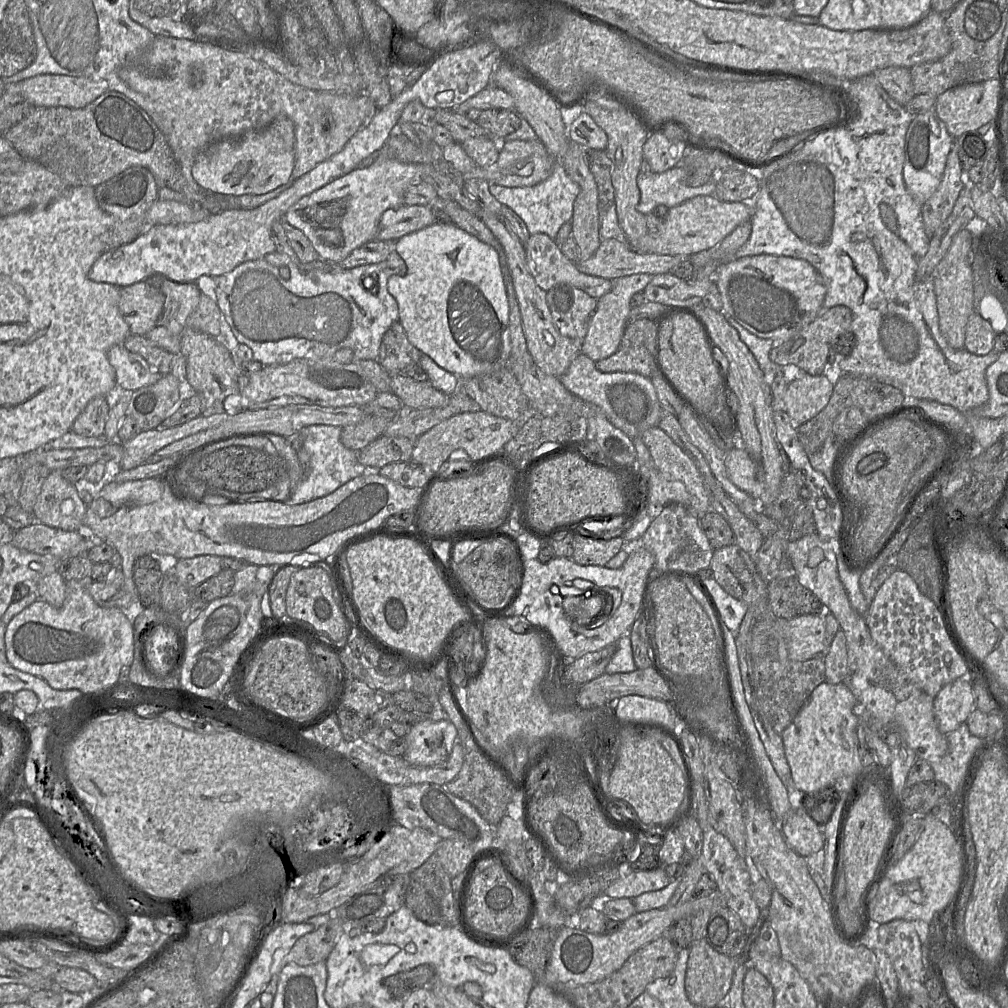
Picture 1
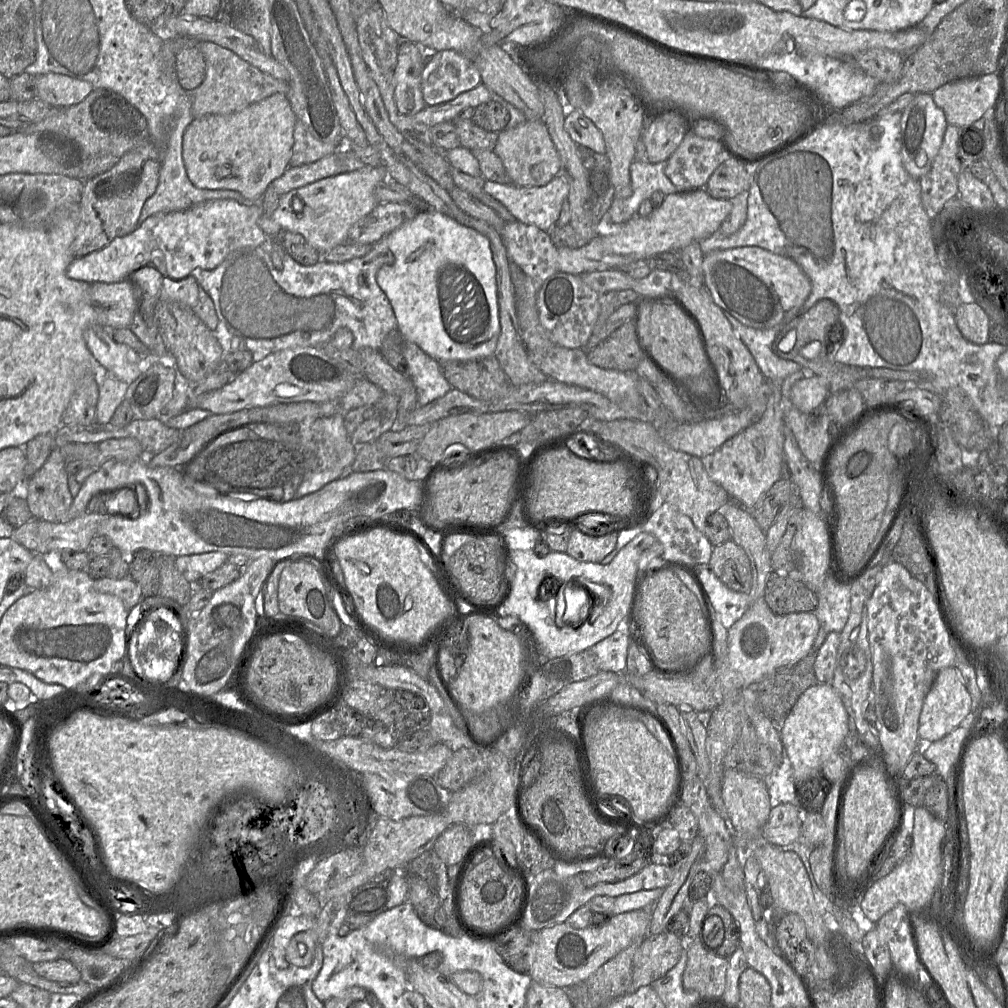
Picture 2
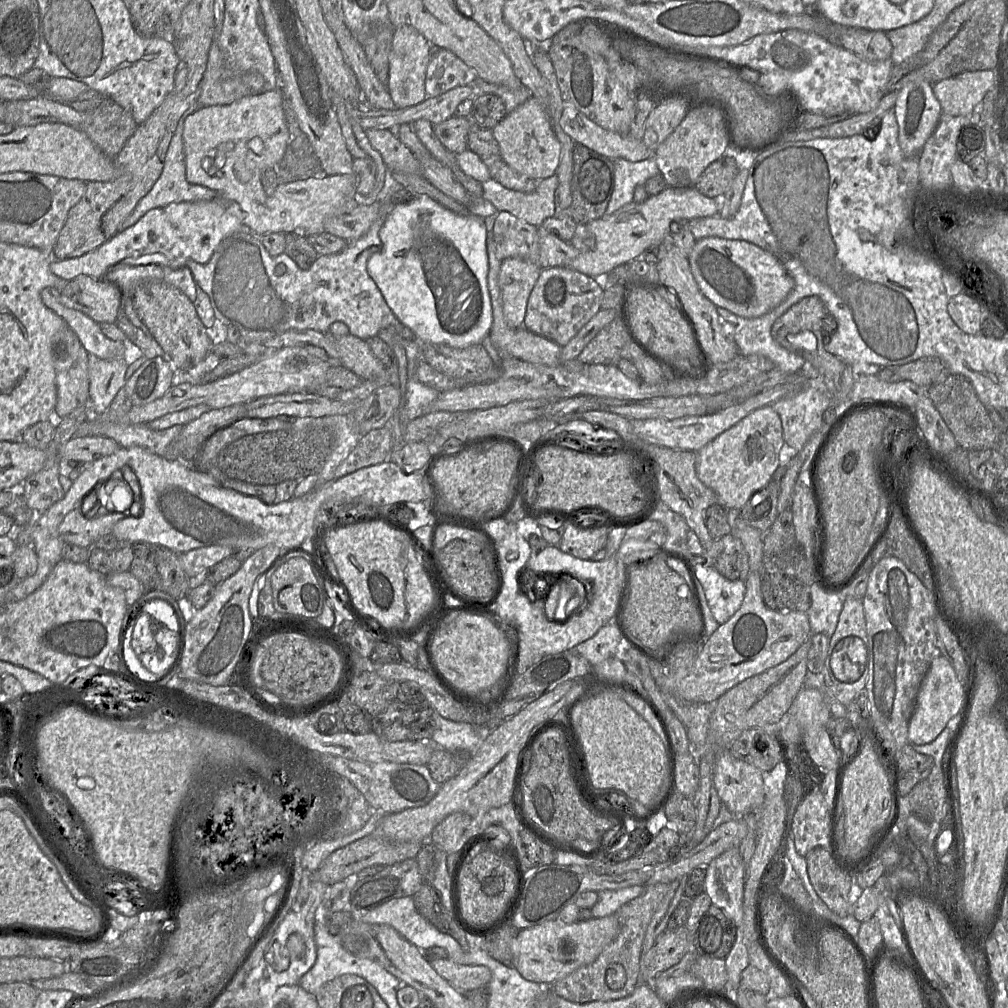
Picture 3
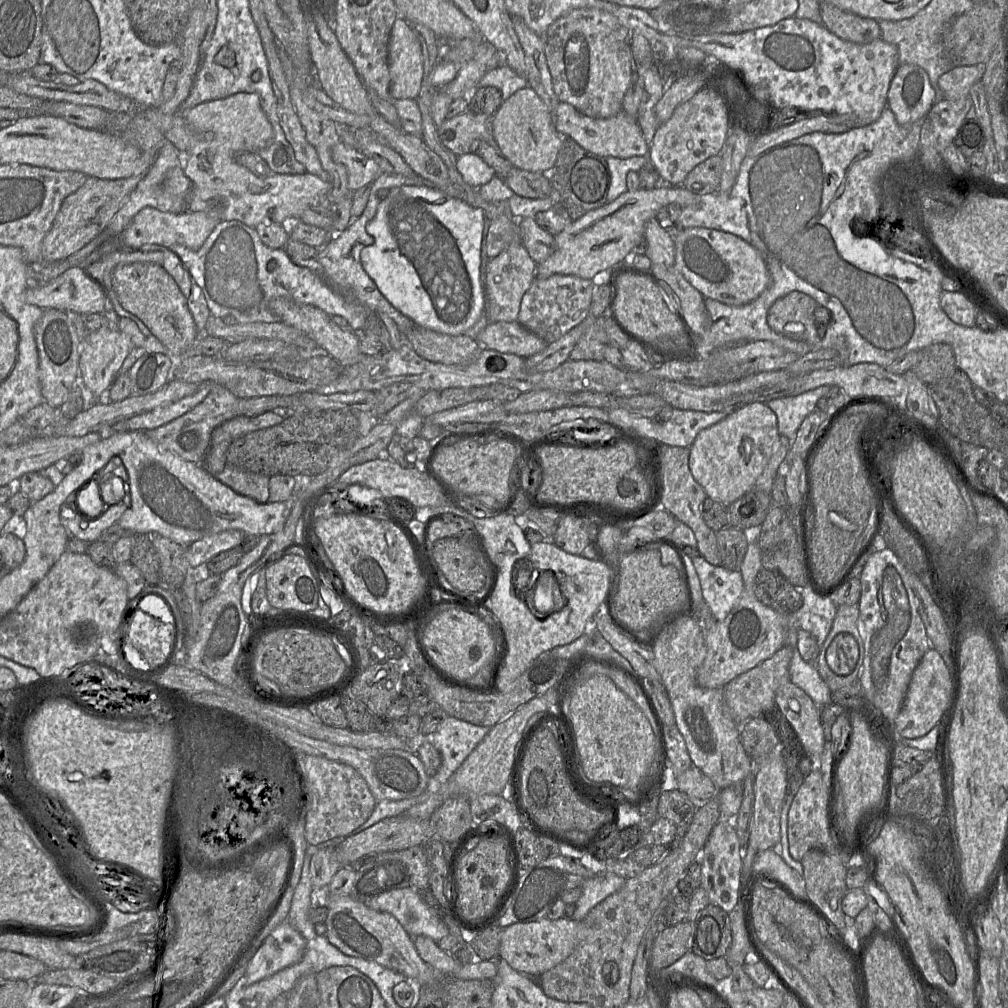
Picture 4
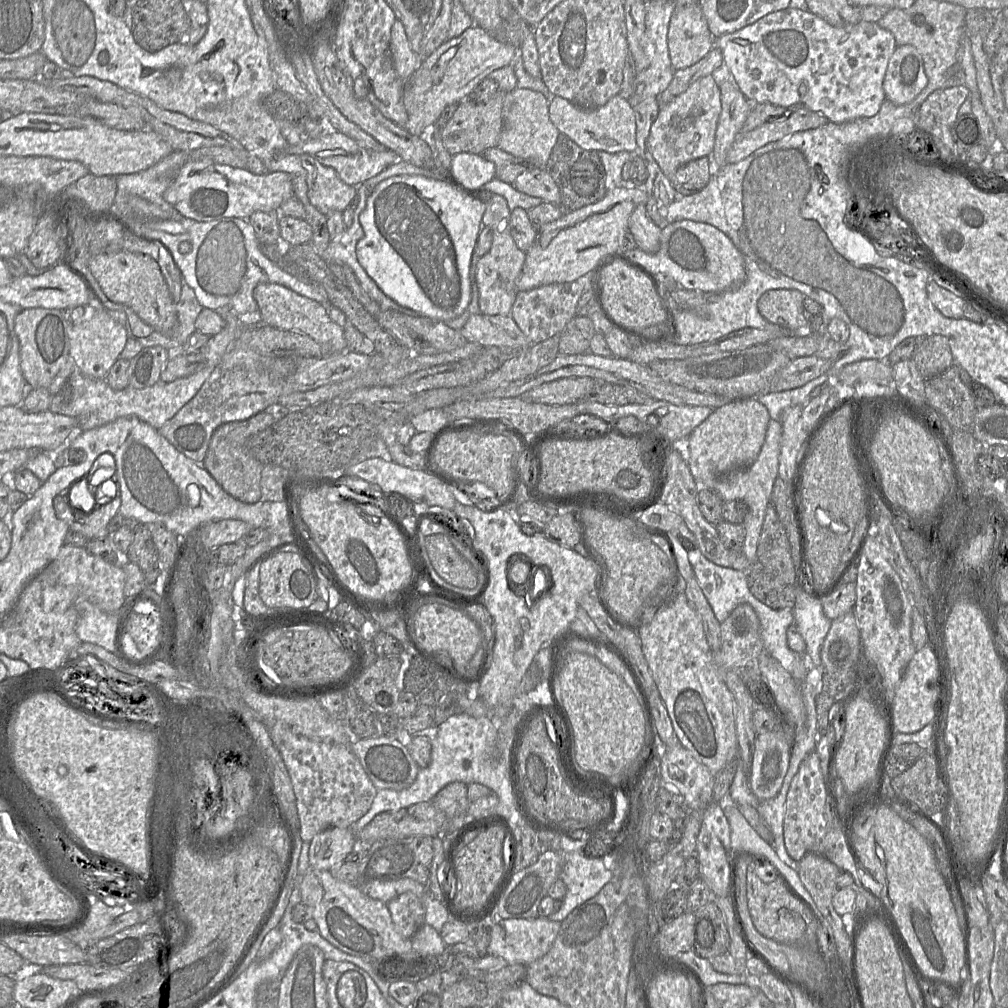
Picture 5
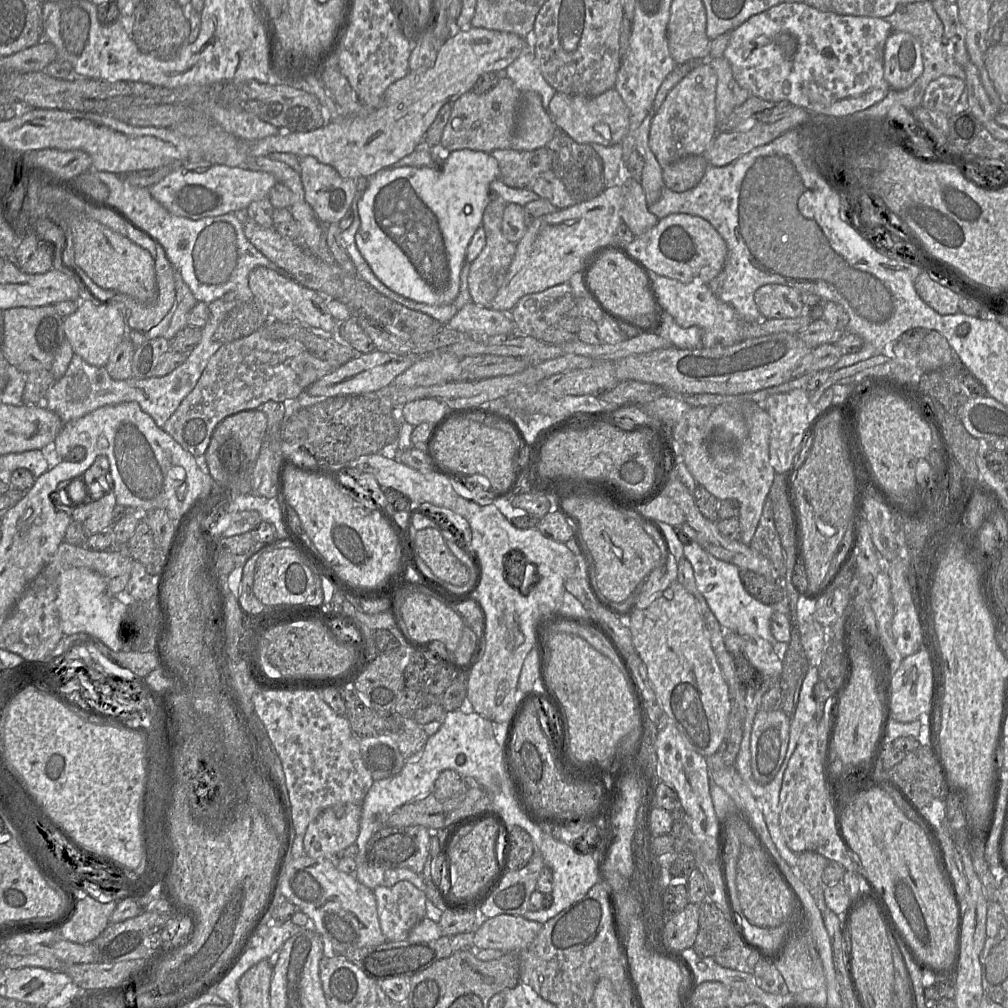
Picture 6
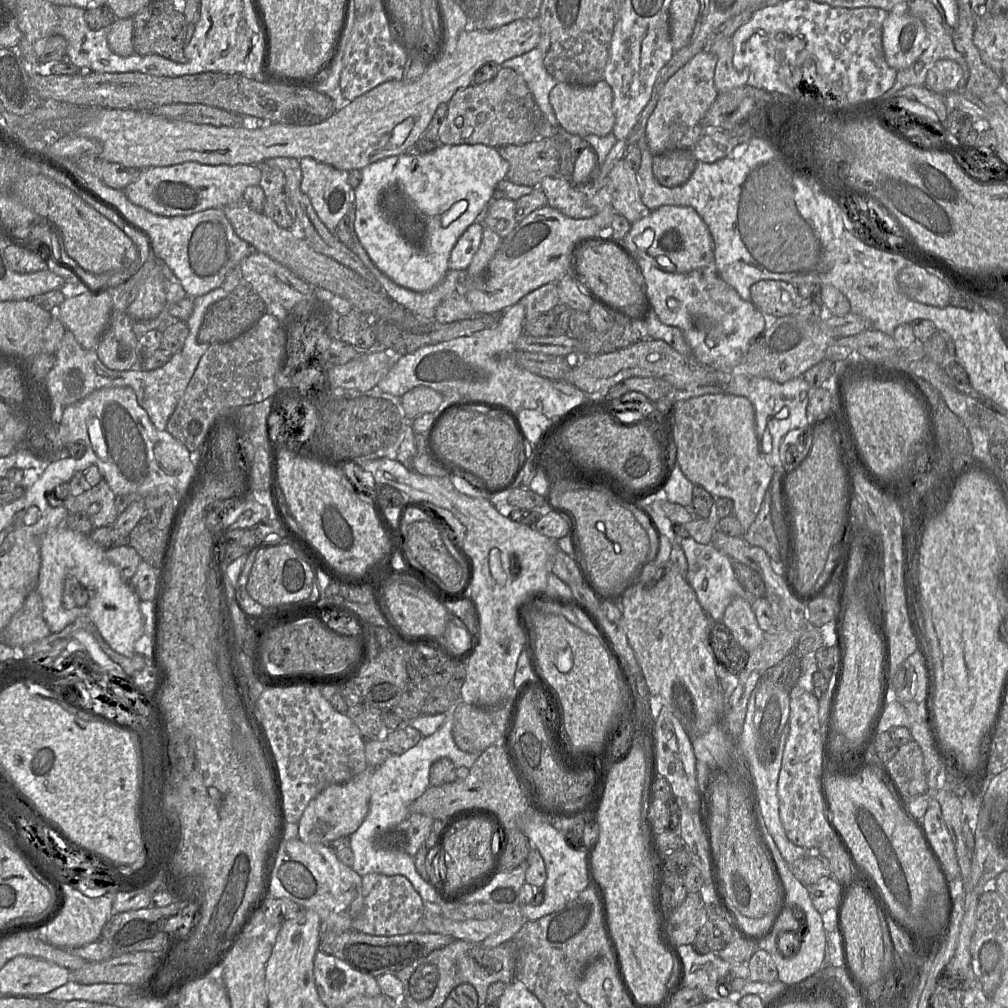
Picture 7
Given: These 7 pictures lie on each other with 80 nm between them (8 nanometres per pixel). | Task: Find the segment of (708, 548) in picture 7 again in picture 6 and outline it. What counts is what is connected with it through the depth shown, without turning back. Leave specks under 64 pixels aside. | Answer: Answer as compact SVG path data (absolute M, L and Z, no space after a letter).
M691 541L684 545L684 556L692 565L698 590L726 632L737 632L740 636L760 636L772 644L783 662L788 644L778 643L771 632L771 617L775 609L759 601L746 590L741 579L740 568L715 558L698 542Z

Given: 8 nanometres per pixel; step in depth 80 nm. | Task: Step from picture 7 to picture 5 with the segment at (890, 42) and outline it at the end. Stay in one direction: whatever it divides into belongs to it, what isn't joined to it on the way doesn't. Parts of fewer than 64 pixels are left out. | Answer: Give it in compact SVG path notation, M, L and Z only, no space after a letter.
M912 45L897 46L888 61L883 81L886 99L897 105L910 103L927 83L923 60L918 50Z

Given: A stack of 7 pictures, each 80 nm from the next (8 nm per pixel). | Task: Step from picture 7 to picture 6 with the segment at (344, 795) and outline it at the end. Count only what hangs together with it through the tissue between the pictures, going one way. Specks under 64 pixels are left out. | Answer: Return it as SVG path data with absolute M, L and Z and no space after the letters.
M361 804L336 805L325 809L306 830L305 853L314 859L330 859L337 867L342 851L358 837Z

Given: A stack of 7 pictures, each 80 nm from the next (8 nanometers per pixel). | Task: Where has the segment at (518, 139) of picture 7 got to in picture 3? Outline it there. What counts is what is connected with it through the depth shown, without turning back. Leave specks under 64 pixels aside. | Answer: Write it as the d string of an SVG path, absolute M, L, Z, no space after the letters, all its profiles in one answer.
M450 117L434 125L434 133L441 144L456 155L468 149L467 137L472 127L469 117Z

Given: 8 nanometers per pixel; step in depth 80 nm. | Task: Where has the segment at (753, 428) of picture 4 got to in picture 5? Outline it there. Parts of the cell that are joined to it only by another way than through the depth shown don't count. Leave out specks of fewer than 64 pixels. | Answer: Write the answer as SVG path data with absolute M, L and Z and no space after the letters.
M756 398L732 400L715 409L689 436L688 466L696 482L702 488L713 489L716 478L733 469L743 468L754 462L764 444L770 420L771 417L767 408Z

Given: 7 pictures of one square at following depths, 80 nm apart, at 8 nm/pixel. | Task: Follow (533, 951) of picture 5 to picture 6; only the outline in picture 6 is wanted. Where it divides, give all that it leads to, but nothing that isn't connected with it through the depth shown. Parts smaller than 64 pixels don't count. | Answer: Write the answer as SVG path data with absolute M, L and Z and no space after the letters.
M498 915L485 920L476 930L474 947L519 953L535 939L542 926L523 916Z

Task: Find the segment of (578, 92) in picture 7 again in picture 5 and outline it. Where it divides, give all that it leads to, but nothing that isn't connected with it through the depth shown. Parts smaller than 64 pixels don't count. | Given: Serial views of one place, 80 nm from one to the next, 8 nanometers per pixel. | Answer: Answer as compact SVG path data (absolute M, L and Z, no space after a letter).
M619 94L613 96L603 106L591 110L555 96L549 102L549 116L559 133L568 136L584 150L617 153L635 152L637 148L635 115L628 100Z

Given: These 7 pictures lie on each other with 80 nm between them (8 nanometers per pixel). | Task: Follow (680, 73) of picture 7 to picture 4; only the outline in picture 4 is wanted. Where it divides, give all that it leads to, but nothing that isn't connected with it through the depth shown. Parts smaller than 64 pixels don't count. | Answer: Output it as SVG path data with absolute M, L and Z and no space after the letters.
M703 87L692 98L678 106L671 118L658 126L650 144L649 159L661 179L670 186L682 186L687 175L706 159L719 155L729 130L726 108L720 96Z

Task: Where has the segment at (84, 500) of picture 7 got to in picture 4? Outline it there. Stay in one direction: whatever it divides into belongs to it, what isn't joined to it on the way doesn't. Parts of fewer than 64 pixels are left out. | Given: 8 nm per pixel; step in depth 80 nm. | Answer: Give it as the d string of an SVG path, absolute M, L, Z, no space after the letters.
M119 483L119 491L117 489L117 498L119 501L112 505L104 504L102 506L102 511L99 515L92 515L92 517L88 517L85 514L81 513L77 507L75 502L65 502L60 509L60 522L65 527L69 537L80 539L86 543L92 543L97 541L103 531L117 523L121 518L124 511L127 509L127 506L124 504L124 496L123 496L123 484Z

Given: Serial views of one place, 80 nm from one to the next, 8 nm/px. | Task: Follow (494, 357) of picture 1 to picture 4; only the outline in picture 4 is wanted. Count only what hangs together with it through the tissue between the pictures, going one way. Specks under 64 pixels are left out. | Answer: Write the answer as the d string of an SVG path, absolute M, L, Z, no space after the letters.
M406 184L395 188L387 195L385 199L380 202L375 216L368 222L366 226L367 232L373 237L374 240L372 244L363 247L361 250L361 264L384 297L397 310L411 319L416 326L424 327L442 334L465 334L476 338L479 332L489 321L485 316L485 289L481 284L480 277L484 216L485 211L483 209L470 206L462 200L448 197L443 192L435 188L415 184Z

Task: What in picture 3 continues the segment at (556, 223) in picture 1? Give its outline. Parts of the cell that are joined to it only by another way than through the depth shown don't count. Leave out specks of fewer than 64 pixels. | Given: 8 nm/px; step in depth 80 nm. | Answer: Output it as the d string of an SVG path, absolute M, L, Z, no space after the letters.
M555 174L540 180L536 189L530 193L508 189L490 178L482 182L482 197L497 211L508 212L528 224L540 227L546 218L555 214L557 187L558 178Z

